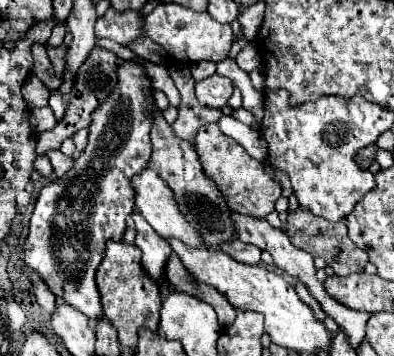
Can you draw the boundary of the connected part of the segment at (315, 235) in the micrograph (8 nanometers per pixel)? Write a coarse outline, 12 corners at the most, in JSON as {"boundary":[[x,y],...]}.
{"boundary":[[305,210],[287,216],[293,246],[321,256],[337,276],[363,272],[369,256],[345,222]]}

